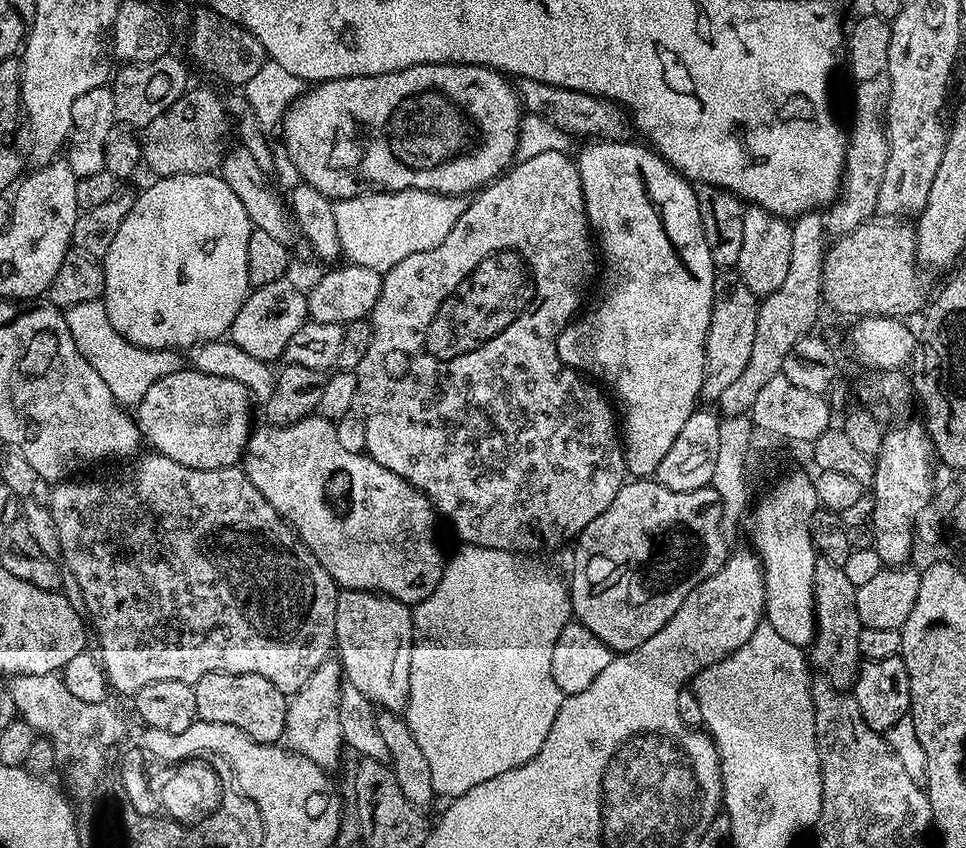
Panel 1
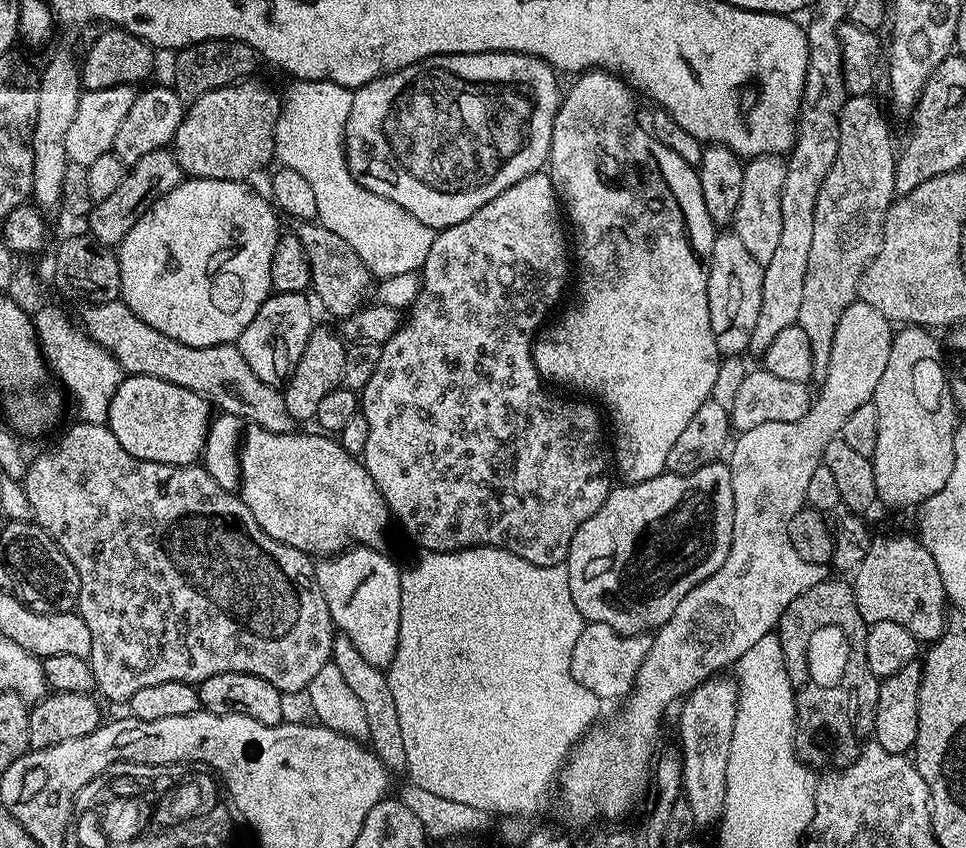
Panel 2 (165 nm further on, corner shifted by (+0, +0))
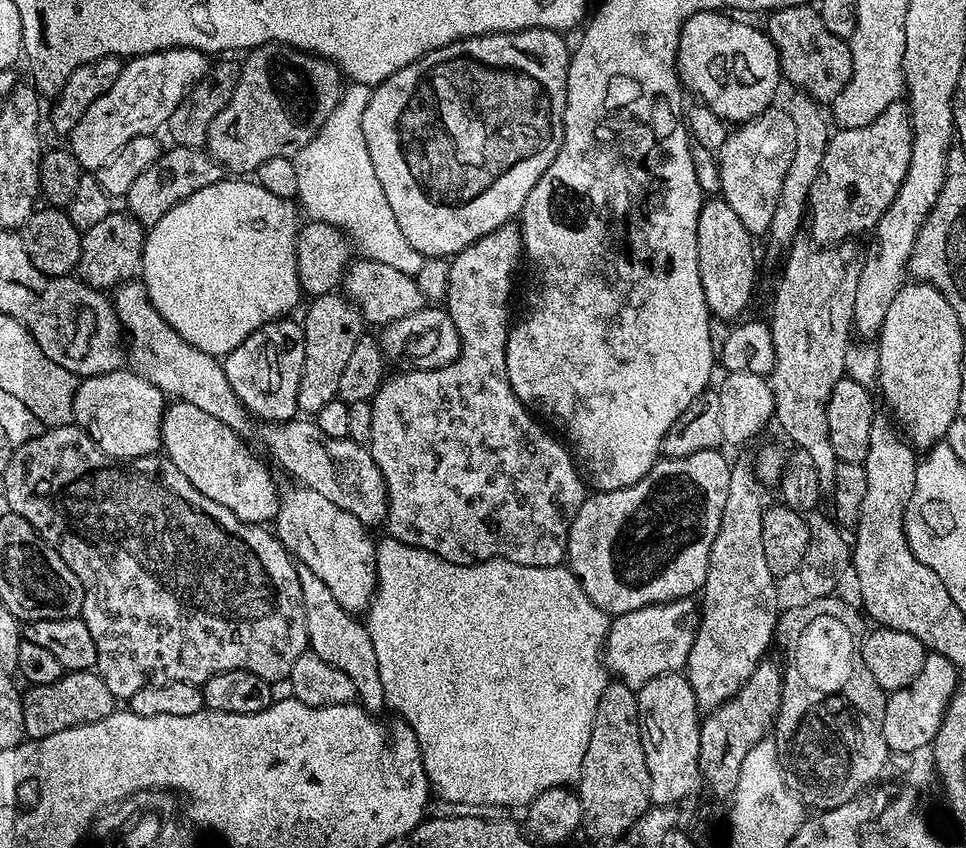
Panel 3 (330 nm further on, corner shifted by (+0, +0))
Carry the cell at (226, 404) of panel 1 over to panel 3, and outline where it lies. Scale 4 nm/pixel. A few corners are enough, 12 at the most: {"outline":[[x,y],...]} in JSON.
{"outline":[[135,370],[83,377],[75,423],[115,460],[162,448],[166,397]]}

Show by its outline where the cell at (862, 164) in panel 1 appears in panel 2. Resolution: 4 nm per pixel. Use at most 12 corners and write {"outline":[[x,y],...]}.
{"outline":[[849,96],[818,190],[796,323],[822,378],[880,253],[898,152]]}

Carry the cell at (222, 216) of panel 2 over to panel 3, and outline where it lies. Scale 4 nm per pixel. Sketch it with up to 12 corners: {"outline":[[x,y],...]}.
{"outline":[[248,178],[147,229],[139,279],[223,358],[302,299],[297,205]]}

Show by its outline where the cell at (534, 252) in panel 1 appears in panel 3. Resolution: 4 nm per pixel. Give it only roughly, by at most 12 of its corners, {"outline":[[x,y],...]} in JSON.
{"outline":[[504,224],[451,257],[460,356],[389,375],[386,528],[558,568],[586,499],[506,374]]}

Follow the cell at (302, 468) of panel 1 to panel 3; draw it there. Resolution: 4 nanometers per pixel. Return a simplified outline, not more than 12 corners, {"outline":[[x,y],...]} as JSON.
{"outline":[[172,402],[160,438],[196,489],[247,524],[281,489],[245,437]]}

